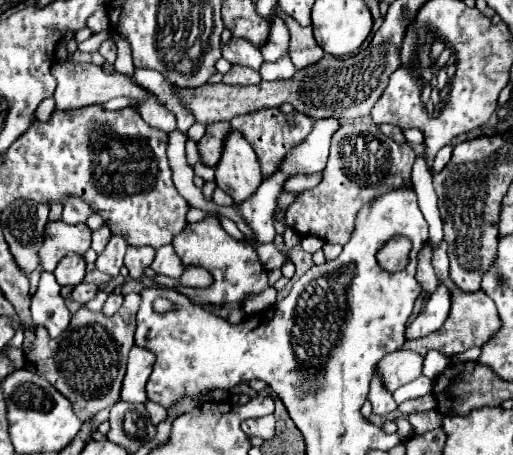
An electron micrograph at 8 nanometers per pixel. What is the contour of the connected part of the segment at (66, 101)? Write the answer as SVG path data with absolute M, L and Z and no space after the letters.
M74 62L54 64L52 76L58 82L56 92L54 92L54 100L56 100L58 108L82 108L82 106L102 104L102 102L108 102L118 96L126 96L138 104L142 104L148 98L156 98L152 92L140 88L130 76L120 74L116 70L112 74L108 74L108 72L104 72L102 66L94 66L94 64L74 64Z

